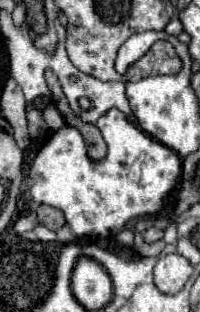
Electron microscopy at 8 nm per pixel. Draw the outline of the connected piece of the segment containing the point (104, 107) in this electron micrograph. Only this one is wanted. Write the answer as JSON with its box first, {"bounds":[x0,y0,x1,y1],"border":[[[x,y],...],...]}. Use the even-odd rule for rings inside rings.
{"bounds":[51,21,131,125],"border":[[[55,21],[55,29],[57,29],[57,35],[59,35],[59,43],[57,43],[55,51],[51,53],[51,69],[53,69],[55,75],[59,77],[59,83],[61,83],[61,87],[63,87],[63,93],[65,93],[65,97],[67,97],[67,101],[69,101],[73,113],[75,113],[77,117],[81,117],[85,123],[91,123],[91,125],[95,125],[95,123],[99,121],[99,117],[103,117],[103,115],[105,115],[107,111],[111,111],[111,109],[119,109],[121,113],[125,113],[125,115],[129,117],[131,111],[129,111],[127,97],[125,97],[125,83],[105,83],[105,81],[95,79],[93,75],[81,73],[81,71],[69,61],[69,57],[67,57],[67,53],[65,53],[65,27],[63,27],[59,21]],[[81,97],[91,99],[91,103],[93,103],[95,107],[93,107],[91,111],[81,111],[81,109],[79,109],[79,103],[77,103]]]}

